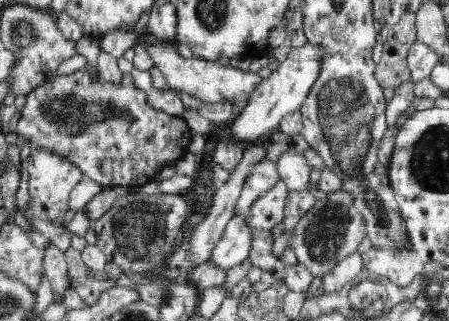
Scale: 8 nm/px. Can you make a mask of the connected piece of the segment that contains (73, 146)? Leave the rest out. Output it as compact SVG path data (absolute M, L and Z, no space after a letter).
M81 68L66 76L57 76L44 84L40 84L40 86L37 86L34 90L26 94L26 104L22 107L16 119L16 133L18 134L18 137L23 136L26 138L25 143L28 145L34 144L38 148L42 147L43 149L50 149L55 153L60 153L61 155L68 157L71 164L74 164L83 174L87 175L87 177L91 178L102 187L121 185L123 187L131 186L137 188L145 185L147 182L153 181L155 175L157 175L163 167L179 161L182 155L187 152L187 145L192 135L183 118L157 111L147 104L145 92L135 88L131 73L124 72L121 82L119 84L114 84L113 82L99 82L99 80L91 78L91 76L85 72L85 68Z

